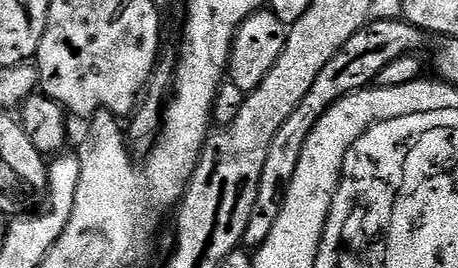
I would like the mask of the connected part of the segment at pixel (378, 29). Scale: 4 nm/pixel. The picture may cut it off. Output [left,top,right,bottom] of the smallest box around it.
[241,18,424,250]

